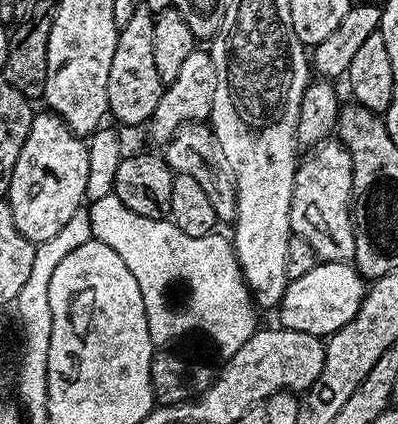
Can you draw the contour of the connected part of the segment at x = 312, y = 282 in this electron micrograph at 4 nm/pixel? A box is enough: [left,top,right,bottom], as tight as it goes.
[277,262,366,338]

